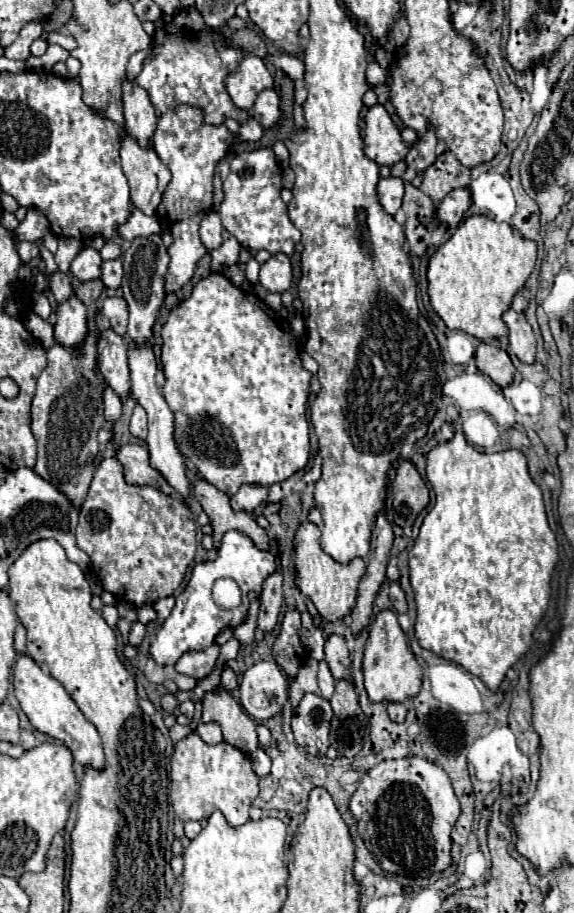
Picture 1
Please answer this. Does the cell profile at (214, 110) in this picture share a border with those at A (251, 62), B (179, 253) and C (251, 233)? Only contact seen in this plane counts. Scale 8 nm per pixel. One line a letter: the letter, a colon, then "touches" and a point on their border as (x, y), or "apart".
A: touches (228, 92)
B: touches (193, 105)
C: apart

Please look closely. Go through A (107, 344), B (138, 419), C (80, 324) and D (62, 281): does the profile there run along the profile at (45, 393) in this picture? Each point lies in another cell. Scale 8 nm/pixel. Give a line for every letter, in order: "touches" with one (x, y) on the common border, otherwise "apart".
A: touches (97, 359)
B: apart
C: touches (81, 341)
D: apart

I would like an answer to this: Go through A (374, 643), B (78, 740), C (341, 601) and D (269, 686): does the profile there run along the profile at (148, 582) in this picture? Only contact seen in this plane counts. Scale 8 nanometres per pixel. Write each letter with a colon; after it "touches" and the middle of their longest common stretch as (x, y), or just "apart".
A: apart
B: apart
C: apart
D: apart

